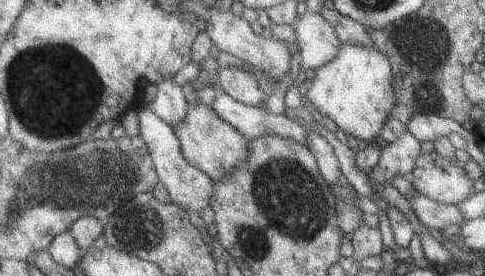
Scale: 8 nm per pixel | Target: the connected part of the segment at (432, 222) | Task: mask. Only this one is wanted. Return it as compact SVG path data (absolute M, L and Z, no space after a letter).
M421 192L415 194L411 203L413 203L411 208L419 221L425 227L436 229L439 232L449 225L456 223L461 227L466 221L469 221L457 206L442 204Z

